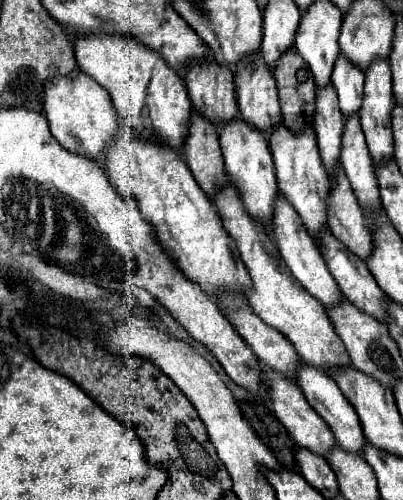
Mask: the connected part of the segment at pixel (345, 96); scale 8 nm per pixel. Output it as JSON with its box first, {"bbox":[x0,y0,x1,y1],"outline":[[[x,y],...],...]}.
{"bbox":[332,55,364,119],"outline":[[[340,55],[332,71],[332,85],[338,93],[342,115],[346,119],[358,115],[364,97],[364,73]]]}

